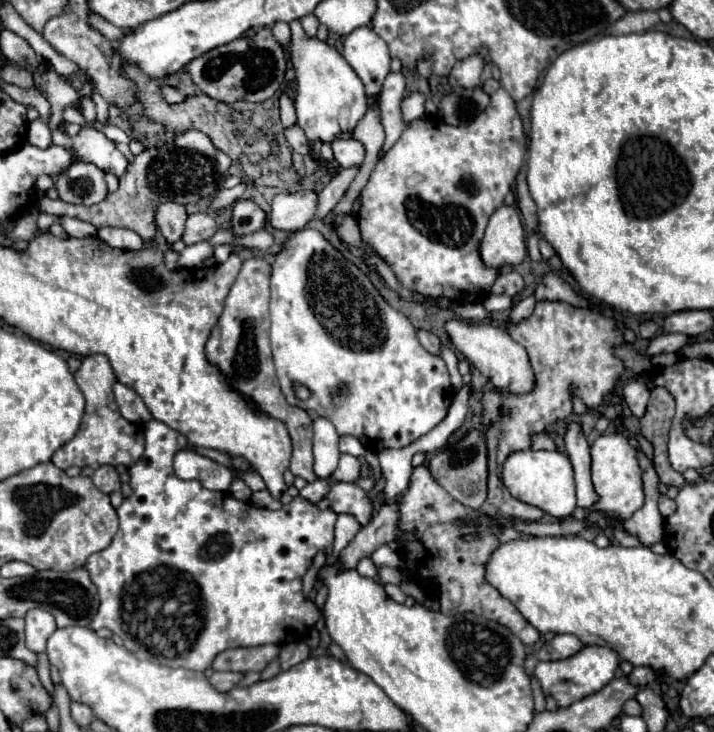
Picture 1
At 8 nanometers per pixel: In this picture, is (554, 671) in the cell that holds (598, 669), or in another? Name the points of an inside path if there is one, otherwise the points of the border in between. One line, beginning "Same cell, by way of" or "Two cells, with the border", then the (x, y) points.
Same cell, by way of (596, 659), (561, 665)

